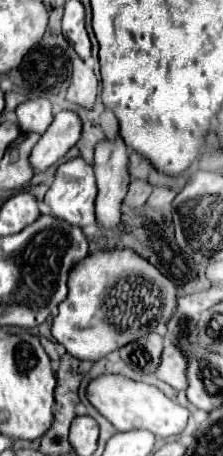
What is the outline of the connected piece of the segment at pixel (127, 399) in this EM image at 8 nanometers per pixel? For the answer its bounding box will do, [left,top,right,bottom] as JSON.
[86,373,188,437]

